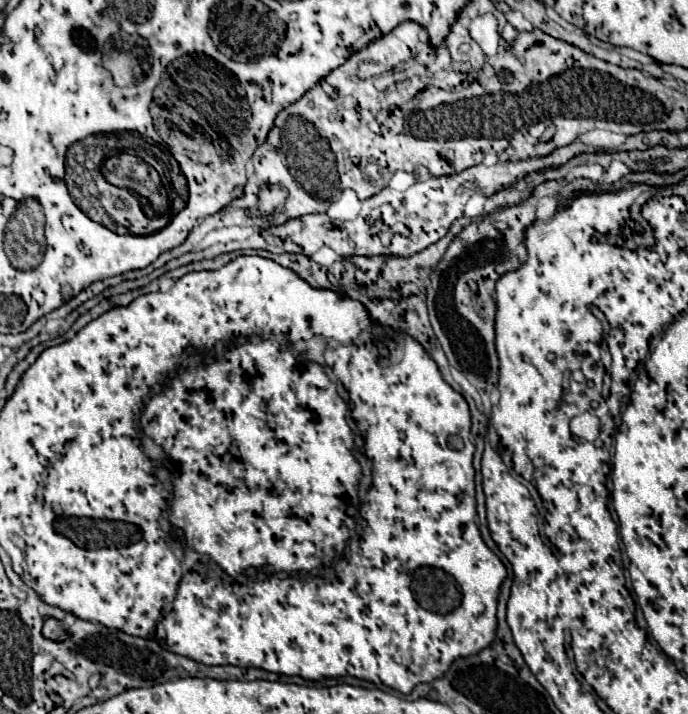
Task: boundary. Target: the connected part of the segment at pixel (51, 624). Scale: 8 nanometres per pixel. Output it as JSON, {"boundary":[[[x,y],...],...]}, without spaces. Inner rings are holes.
{"boundary":[[[46,619],[42,633],[44,633],[44,637],[48,637],[48,639],[64,639],[64,637],[66,637],[64,629],[60,627],[60,623],[58,623],[56,619]]]}

